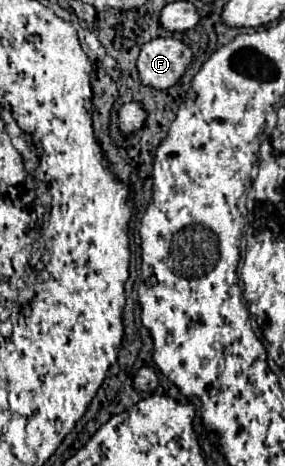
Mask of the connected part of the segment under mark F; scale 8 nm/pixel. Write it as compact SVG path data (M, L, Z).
M155 38L141 46L137 58L139 80L145 86L167 90L179 82L191 62L191 48L175 38Z

